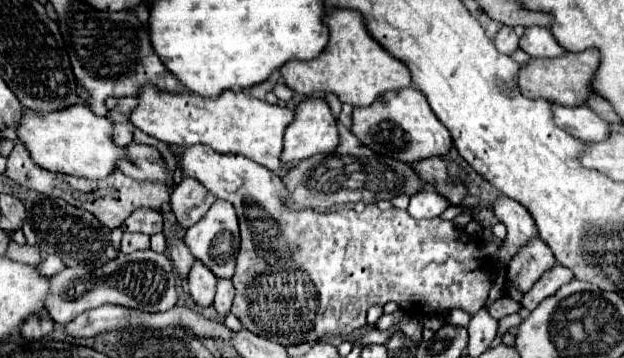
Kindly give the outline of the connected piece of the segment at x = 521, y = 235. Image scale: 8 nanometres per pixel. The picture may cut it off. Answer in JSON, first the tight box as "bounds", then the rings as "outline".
{"bounds":[493,195,539,259],"outline":[[[503,195],[493,205],[493,211],[507,227],[507,237],[503,249],[499,251],[499,259],[511,259],[525,243],[539,237],[531,213],[521,203]]]}

